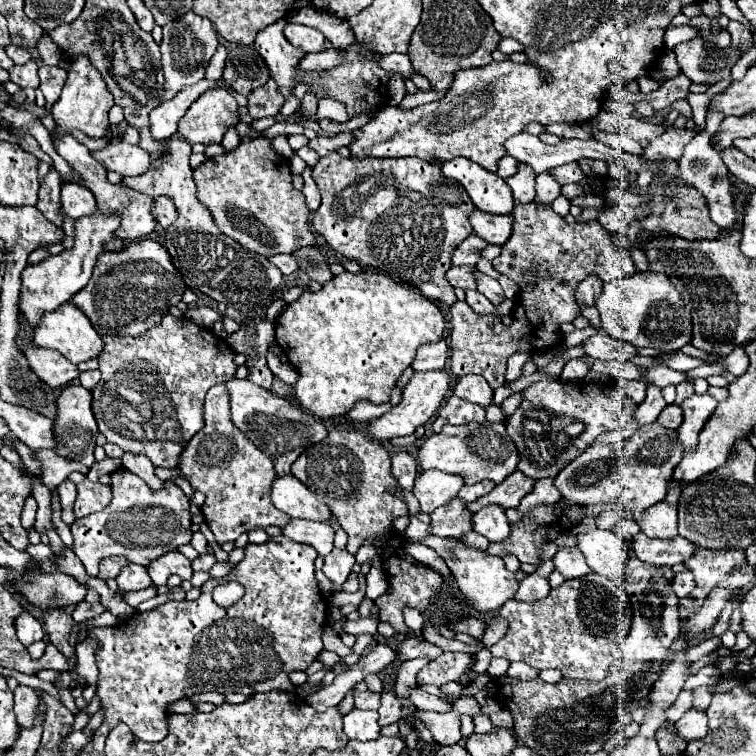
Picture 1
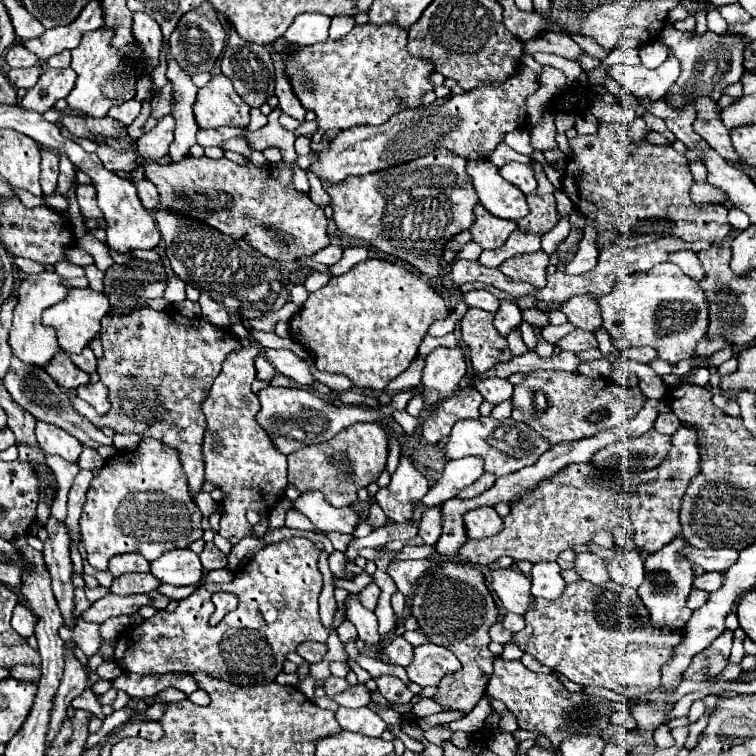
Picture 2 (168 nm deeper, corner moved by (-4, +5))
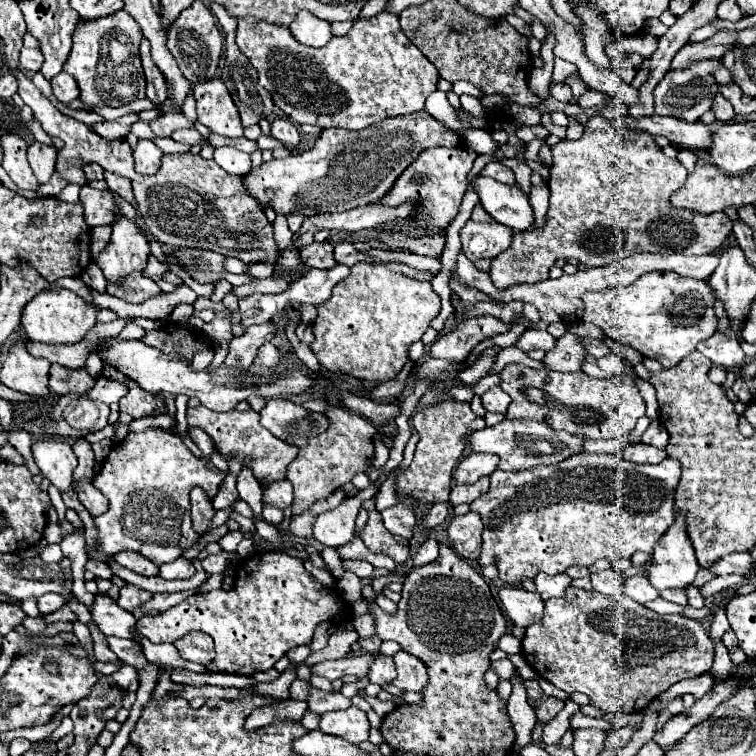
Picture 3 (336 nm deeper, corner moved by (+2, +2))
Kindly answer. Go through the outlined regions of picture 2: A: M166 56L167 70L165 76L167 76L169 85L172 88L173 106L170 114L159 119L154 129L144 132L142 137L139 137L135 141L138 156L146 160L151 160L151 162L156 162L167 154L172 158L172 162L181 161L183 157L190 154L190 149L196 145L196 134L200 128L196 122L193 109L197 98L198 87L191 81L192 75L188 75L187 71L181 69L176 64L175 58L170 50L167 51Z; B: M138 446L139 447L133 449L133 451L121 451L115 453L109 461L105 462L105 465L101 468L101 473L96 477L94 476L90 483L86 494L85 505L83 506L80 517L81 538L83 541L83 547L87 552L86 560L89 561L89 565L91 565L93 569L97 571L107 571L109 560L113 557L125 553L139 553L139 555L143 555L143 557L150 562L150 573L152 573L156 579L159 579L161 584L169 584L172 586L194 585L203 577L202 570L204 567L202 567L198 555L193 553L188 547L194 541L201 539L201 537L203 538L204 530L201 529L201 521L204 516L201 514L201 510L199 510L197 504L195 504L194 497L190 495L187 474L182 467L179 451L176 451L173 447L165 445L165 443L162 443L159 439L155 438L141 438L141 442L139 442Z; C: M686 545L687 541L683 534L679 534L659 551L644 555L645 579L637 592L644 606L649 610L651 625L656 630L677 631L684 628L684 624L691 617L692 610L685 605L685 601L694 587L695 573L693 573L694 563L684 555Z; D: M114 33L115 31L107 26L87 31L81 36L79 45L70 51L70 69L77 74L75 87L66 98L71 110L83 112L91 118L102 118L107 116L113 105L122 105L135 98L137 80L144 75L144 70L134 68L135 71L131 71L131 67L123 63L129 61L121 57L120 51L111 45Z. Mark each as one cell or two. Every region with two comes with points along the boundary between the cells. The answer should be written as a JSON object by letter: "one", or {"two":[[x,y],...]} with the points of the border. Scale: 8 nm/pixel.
{"A":{"two":[[170,113],[174,120],[174,129],[173,139],[168,146],[168,153]]},"B":{"two":[[188,548],[172,548],[150,562]]},"C":"one","D":"one"}

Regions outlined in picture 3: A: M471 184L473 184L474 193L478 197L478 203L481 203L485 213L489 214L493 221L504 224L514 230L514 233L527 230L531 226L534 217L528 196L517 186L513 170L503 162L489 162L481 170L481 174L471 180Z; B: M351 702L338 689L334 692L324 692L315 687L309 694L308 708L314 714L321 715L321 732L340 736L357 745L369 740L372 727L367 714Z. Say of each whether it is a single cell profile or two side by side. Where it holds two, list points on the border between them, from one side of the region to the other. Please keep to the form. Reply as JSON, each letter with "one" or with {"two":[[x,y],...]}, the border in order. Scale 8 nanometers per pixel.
{"A":{"two":[[480,175],[492,177],[496,181],[505,184],[515,184]]},"B":{"two":[[352,705],[345,709],[325,711],[321,715]]}}

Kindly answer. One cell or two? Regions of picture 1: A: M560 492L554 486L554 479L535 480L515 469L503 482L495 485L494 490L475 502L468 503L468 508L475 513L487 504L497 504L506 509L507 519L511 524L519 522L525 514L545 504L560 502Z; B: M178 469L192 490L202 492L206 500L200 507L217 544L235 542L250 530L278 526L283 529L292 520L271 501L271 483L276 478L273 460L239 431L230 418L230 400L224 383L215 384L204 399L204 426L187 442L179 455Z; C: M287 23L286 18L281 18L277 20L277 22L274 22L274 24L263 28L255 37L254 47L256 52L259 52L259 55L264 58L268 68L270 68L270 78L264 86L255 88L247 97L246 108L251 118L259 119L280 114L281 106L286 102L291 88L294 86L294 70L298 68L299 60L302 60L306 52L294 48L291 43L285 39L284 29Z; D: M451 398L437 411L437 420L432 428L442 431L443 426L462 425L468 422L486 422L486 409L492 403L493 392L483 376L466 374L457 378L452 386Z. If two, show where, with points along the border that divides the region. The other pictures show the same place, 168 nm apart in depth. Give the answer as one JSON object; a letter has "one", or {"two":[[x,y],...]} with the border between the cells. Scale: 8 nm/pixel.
{"A":{"two":[[536,481],[515,507],[508,507],[506,509]]},"B":"one","C":{"two":[[270,78],[274,80],[278,89],[286,98]]},"D":{"two":[[453,395],[481,405],[485,409]]}}

